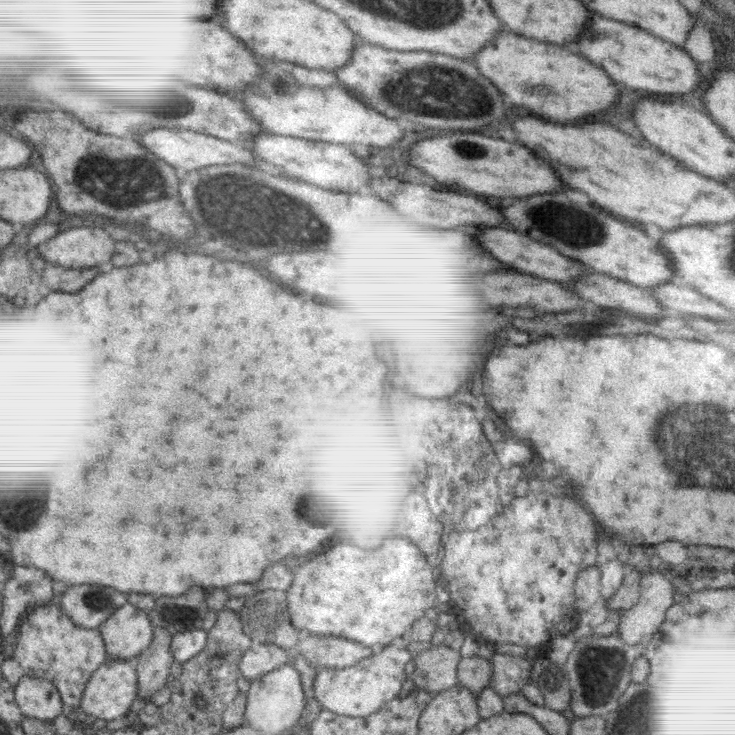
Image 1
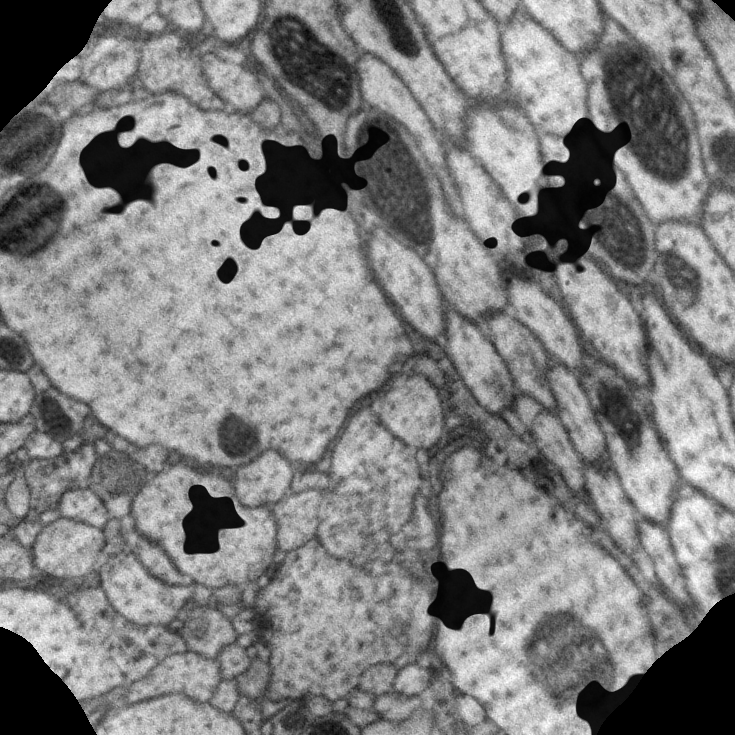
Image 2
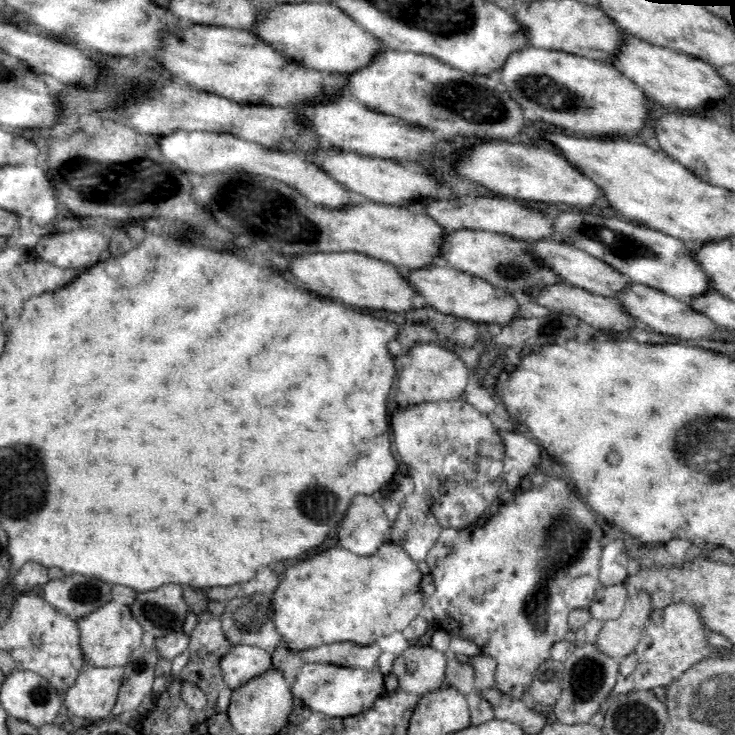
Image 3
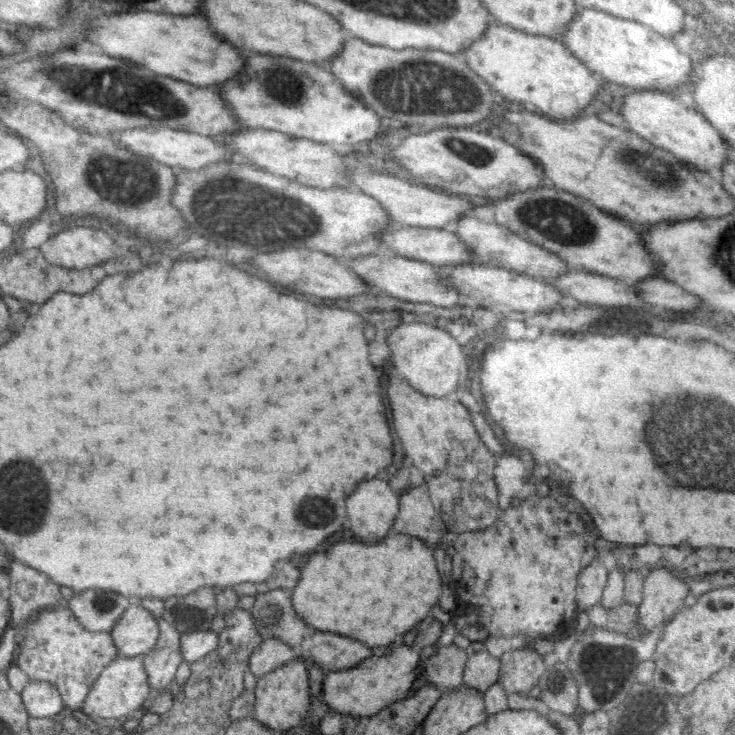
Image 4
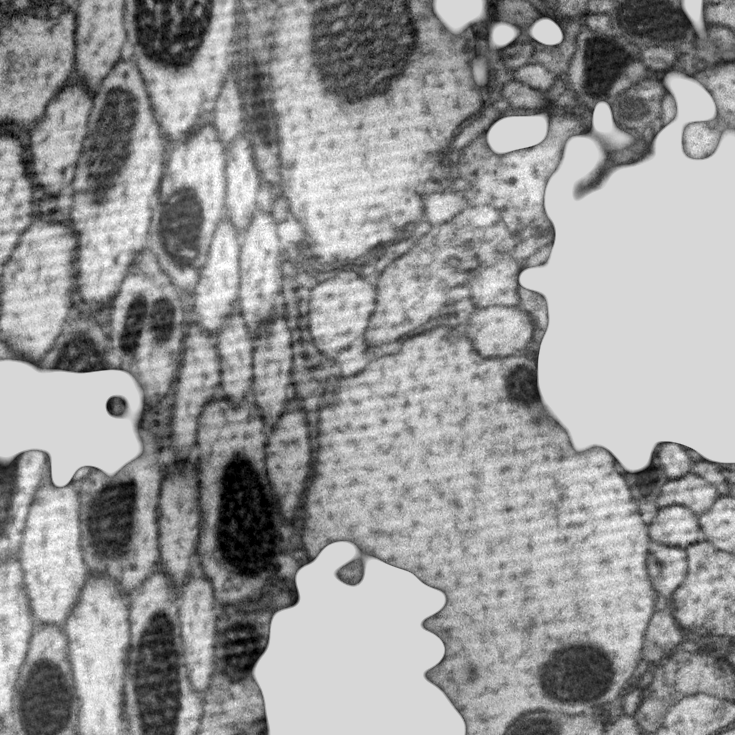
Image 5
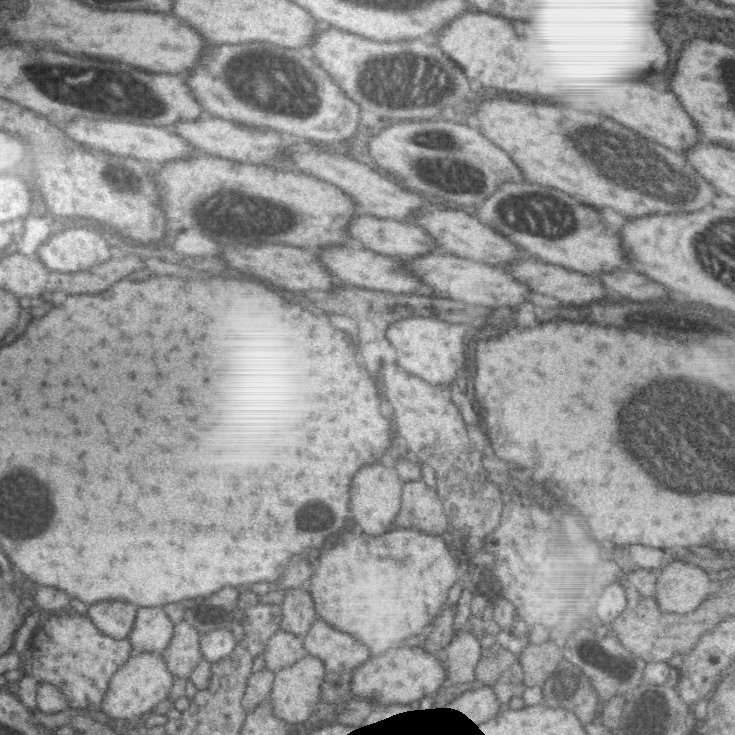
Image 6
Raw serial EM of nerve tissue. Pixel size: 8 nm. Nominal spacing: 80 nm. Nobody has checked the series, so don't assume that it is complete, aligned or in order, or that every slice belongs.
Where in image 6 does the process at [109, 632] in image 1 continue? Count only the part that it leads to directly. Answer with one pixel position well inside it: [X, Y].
[152, 630]

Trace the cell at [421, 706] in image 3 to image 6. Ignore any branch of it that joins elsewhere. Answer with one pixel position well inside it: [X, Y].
[472, 708]

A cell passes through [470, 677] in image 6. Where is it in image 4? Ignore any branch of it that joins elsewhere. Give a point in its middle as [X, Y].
[445, 671]

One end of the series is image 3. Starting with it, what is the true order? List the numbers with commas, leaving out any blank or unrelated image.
3, 2, 1, 4, 5, 6

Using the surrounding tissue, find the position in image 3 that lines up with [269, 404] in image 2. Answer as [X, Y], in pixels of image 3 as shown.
[320, 461]

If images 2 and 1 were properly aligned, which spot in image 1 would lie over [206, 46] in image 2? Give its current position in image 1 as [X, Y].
[31, 239]

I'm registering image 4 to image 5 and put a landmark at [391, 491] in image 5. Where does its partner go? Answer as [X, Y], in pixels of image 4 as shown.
[242, 362]

